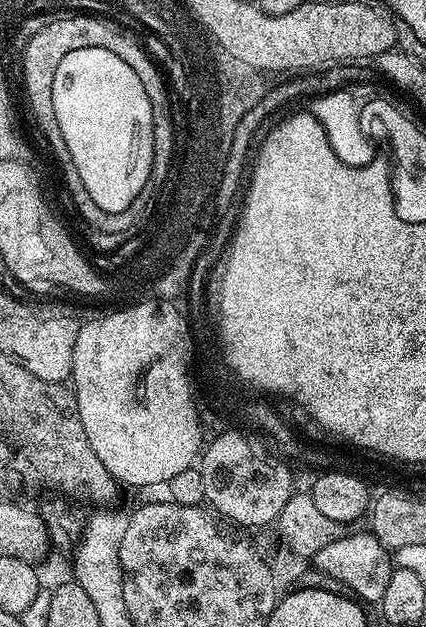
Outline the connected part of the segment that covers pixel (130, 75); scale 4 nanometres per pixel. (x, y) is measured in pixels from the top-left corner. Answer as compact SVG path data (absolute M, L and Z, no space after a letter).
M83 47L83 51L71 51L59 63L59 71L55 71L53 92L57 96L57 117L61 117L65 141L69 141L73 157L77 157L77 171L88 194L95 199L96 206L110 213L126 213L138 204L137 196L139 199L144 194L152 167L153 102L150 90L147 85L145 89L135 70L133 65L123 63L119 55L111 55L103 47Z

